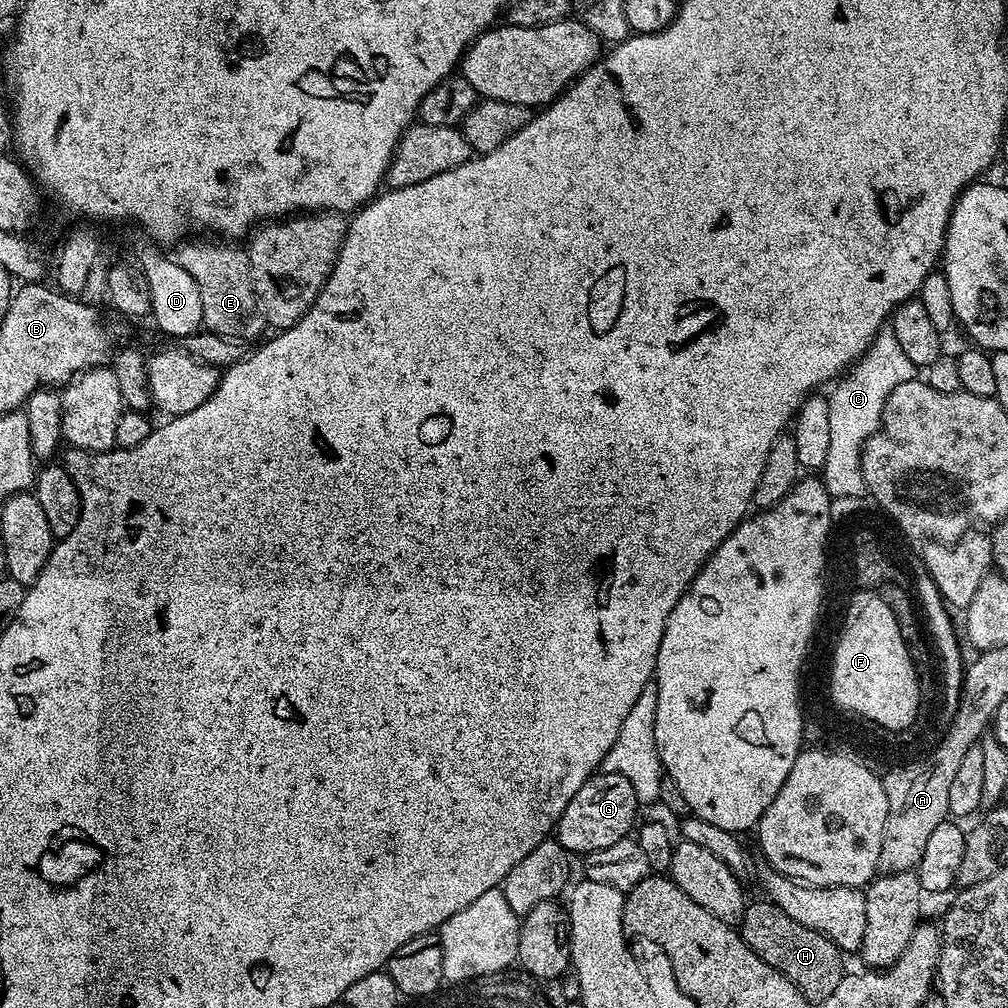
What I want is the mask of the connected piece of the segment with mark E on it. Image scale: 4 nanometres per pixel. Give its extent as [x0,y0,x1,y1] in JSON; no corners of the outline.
[174,238,265,341]

